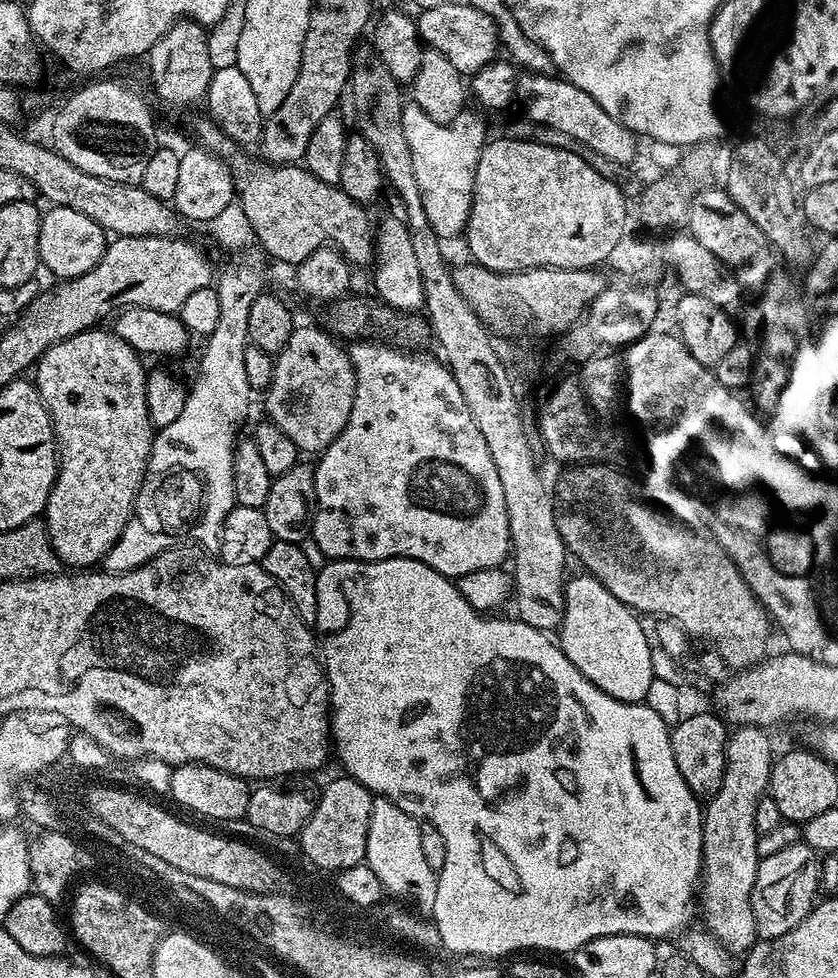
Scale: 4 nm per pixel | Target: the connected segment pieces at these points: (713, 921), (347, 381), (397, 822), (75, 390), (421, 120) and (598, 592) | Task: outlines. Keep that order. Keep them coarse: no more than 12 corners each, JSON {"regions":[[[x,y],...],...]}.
{"regions":[[[765,729],[729,735],[703,809],[703,927],[732,954],[758,939],[754,810],[774,759]],[[321,328],[275,353],[267,419],[304,454],[348,425],[356,369]],[[372,801],[366,863],[389,897],[431,906],[421,821]],[[115,331],[46,350],[61,565],[99,565],[132,517],[154,429]],[[402,110],[422,210],[436,235],[468,227],[479,111]],[[602,582],[564,585],[560,649],[598,690],[646,698],[641,617]]]}

